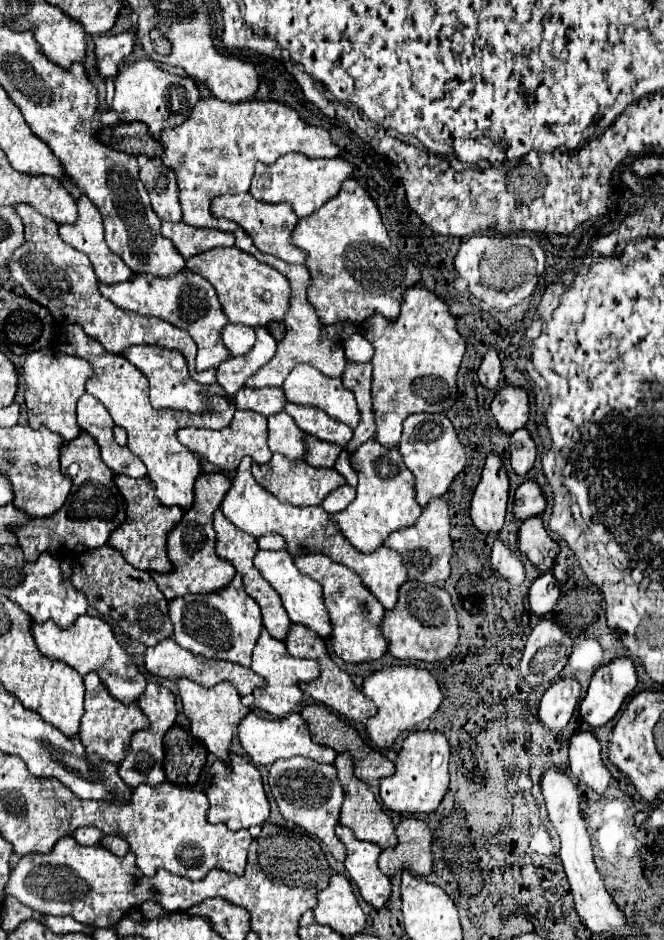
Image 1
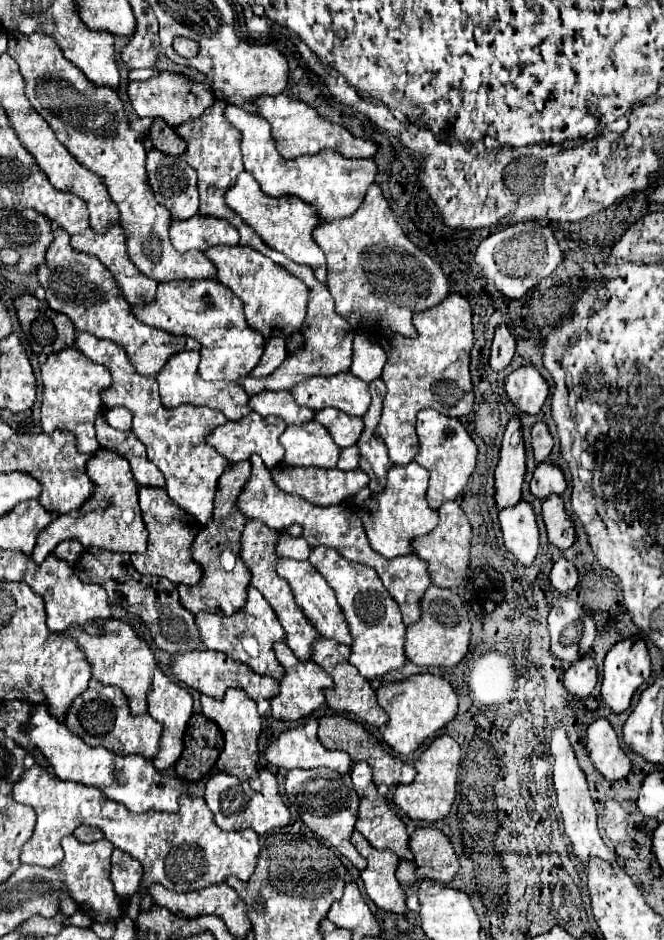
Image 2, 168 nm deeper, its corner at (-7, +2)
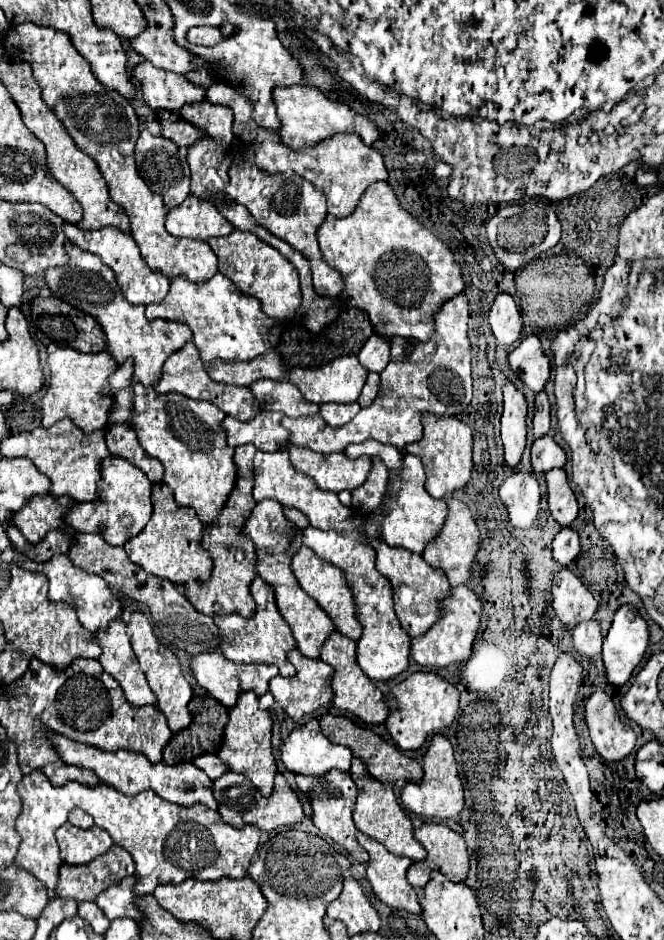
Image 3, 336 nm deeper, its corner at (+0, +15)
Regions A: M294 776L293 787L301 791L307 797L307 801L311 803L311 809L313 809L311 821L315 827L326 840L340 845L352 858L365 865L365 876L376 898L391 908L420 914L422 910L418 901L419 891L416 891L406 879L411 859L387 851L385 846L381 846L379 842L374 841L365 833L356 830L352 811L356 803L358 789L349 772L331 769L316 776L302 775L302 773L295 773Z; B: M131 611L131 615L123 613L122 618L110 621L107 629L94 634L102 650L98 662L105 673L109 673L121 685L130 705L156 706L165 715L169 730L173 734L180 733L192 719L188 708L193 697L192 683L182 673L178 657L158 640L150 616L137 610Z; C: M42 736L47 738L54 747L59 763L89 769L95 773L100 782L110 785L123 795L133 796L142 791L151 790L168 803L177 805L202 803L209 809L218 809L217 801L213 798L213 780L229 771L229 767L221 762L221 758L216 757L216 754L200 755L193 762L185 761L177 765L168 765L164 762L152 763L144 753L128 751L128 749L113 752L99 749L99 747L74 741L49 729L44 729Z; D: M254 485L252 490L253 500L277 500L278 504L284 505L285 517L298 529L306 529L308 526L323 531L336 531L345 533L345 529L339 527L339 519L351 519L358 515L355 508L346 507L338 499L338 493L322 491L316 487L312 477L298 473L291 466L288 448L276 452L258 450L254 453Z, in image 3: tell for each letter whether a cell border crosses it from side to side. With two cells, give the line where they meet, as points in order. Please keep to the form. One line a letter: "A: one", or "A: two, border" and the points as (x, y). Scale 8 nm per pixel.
A: two, border (356, 830), (356, 842), (368, 855), (365, 865)
B: two, border (122, 617), (137, 664), (154, 695), (156, 705)
C: two, border (191, 762), (202, 770), (212, 780)
D: two, border (284, 507), (293, 506), (296, 508), (308, 520), (310, 525)

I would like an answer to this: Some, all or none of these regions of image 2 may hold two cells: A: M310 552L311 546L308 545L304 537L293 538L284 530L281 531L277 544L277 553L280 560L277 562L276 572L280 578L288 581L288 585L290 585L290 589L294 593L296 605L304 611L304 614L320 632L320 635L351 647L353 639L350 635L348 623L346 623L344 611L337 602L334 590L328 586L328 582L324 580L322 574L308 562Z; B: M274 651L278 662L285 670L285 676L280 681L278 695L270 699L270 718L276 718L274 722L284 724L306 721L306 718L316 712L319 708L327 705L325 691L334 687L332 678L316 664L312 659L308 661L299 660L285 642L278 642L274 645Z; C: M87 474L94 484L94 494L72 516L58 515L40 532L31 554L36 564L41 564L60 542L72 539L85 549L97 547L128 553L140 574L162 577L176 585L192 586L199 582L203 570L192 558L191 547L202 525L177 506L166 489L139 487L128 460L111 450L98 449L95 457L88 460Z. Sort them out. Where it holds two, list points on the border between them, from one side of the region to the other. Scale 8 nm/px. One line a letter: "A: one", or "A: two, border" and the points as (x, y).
A: two, border (280, 557), (294, 559), (307, 560)
B: one
C: two, border (139, 487), (138, 503), (148, 535), (146, 549), (131, 555)

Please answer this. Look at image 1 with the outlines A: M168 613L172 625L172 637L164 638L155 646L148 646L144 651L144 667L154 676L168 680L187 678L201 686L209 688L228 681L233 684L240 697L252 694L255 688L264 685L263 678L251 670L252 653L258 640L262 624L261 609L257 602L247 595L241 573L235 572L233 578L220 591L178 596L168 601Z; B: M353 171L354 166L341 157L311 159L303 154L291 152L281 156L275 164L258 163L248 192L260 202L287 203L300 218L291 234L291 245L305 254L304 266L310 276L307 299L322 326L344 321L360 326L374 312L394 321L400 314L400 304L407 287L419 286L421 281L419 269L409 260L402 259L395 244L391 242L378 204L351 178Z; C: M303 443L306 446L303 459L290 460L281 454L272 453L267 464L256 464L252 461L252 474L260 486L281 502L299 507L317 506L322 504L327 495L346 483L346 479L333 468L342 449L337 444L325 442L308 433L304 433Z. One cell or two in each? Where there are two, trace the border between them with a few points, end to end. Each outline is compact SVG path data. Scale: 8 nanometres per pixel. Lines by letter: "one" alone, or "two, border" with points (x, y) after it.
A: two, border (171, 639), (181, 647), (209, 659), (225, 659), (249, 667)
B: two, border (350, 178), (347, 178), (339, 186), (339, 191), (335, 195), (300, 219)
C: two, border (303, 458), (311, 465), (332, 468)

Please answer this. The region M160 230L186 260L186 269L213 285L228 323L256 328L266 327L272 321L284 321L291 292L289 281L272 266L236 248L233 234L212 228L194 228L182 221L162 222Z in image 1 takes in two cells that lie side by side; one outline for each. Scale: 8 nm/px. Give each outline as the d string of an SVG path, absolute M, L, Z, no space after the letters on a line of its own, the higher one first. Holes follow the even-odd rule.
M182 221L162 222L161 235L173 242L183 259L217 247L234 246L236 238L230 232L212 228L194 228Z
M235 246L217 247L199 252L186 260L186 269L196 272L213 285L228 323L245 327L266 327L272 321L284 321L289 308L289 281L268 264L259 262Z

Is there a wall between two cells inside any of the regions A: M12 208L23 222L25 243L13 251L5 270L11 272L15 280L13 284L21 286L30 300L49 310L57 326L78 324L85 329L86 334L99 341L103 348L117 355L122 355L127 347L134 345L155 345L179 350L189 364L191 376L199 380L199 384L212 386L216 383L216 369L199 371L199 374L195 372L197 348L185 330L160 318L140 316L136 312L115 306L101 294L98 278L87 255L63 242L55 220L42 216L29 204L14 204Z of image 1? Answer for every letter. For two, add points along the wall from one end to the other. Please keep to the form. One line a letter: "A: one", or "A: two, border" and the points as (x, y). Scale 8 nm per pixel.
A: one

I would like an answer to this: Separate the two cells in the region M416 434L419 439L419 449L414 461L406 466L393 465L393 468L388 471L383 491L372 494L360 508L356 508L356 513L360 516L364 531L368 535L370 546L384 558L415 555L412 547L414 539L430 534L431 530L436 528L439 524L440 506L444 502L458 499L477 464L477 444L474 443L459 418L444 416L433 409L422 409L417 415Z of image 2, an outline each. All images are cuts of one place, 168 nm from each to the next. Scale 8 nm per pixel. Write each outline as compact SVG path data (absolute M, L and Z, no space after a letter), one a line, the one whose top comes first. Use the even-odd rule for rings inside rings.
M422 409L417 415L418 454L414 461L429 472L426 499L430 508L439 510L444 502L455 501L464 491L477 464L478 447L459 418L450 418L433 409Z
M409 462L406 466L393 465L388 471L383 491L372 494L360 508L356 508L370 546L378 554L389 559L415 555L412 547L414 539L430 534L439 524L439 512L430 508L426 499L428 486L429 472L417 462Z

